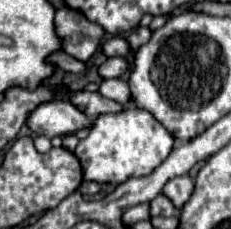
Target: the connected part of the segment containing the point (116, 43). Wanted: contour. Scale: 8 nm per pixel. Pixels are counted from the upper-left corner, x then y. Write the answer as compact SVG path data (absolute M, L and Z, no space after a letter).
M110 36L102 42L102 52L112 58L112 56L122 56L126 58L130 54L130 44L124 36Z

